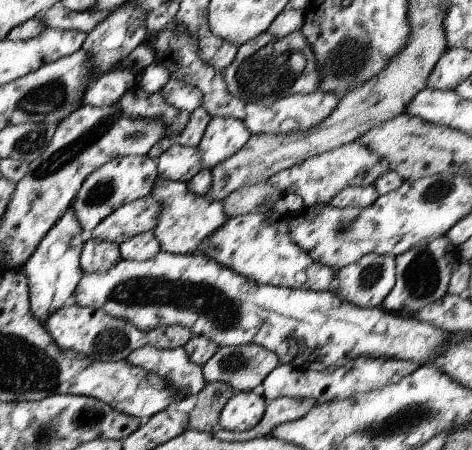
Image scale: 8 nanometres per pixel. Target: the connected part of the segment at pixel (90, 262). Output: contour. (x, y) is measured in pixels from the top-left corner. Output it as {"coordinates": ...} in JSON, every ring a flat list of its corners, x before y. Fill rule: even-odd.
{"coordinates":[[86,238,80,254,81,270,84,274,106,273,121,259,118,244]]}

